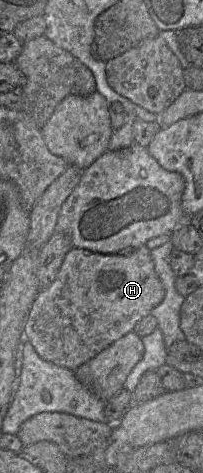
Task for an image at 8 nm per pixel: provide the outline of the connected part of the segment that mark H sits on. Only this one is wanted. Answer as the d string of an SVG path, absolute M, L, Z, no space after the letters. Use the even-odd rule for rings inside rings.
M145 245L127 248L117 253L98 253L73 247L64 257L55 280L38 293L25 324L25 339L29 340L38 355L51 363L75 371L103 349L134 330L136 324L165 297L150 249Z

